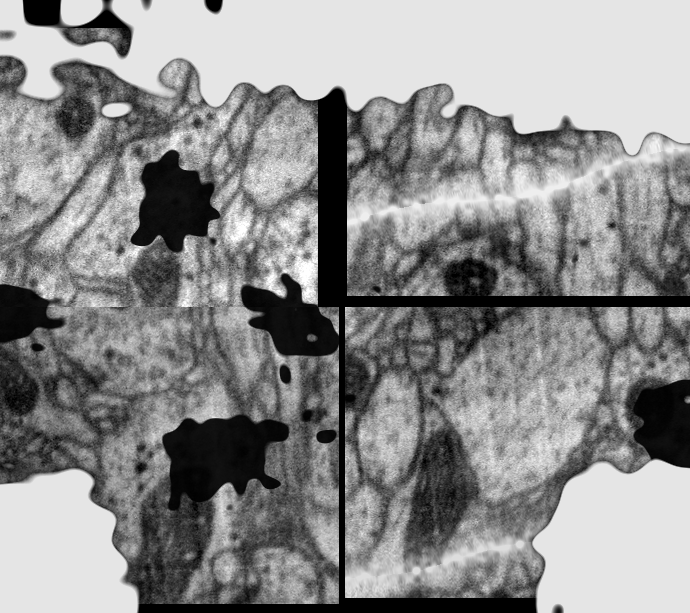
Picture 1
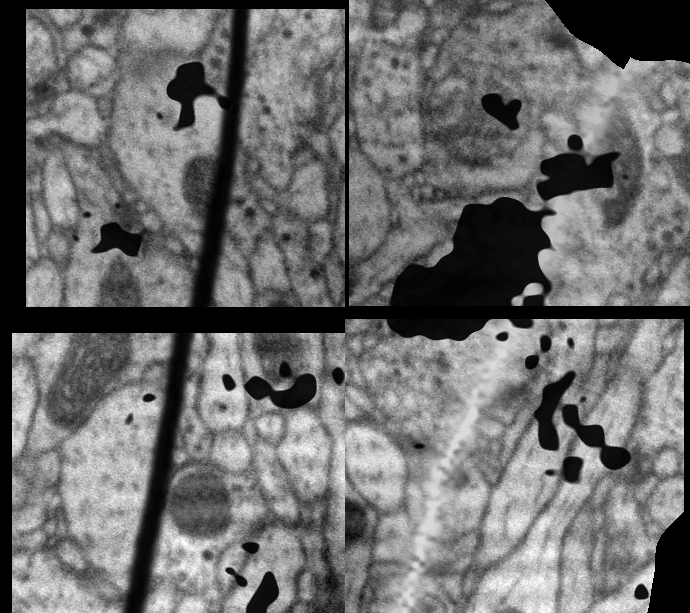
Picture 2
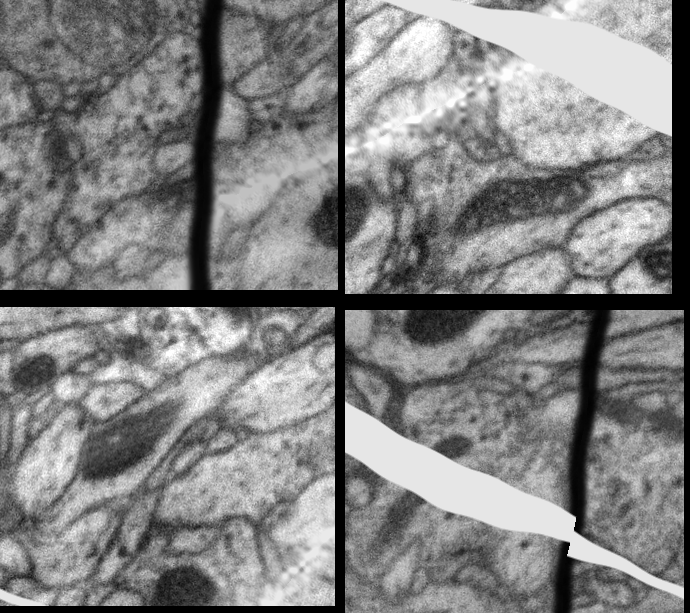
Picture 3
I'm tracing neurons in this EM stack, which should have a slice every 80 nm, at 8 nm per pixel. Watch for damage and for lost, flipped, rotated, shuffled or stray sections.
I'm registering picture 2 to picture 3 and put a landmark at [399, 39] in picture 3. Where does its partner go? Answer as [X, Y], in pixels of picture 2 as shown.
[239, 394]

